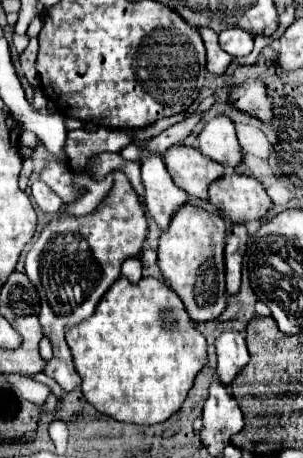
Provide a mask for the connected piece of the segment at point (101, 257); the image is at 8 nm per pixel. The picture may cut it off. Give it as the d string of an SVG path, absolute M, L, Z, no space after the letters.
M113 172L113 176L115 184L95 214L75 218L59 212L59 220L53 220L43 228L25 258L25 274L41 296L39 322L53 344L53 358L47 362L45 374L65 392L81 386L71 350L65 342L65 332L95 312L101 296L119 278L123 260L137 256L147 238L143 204L123 172Z

